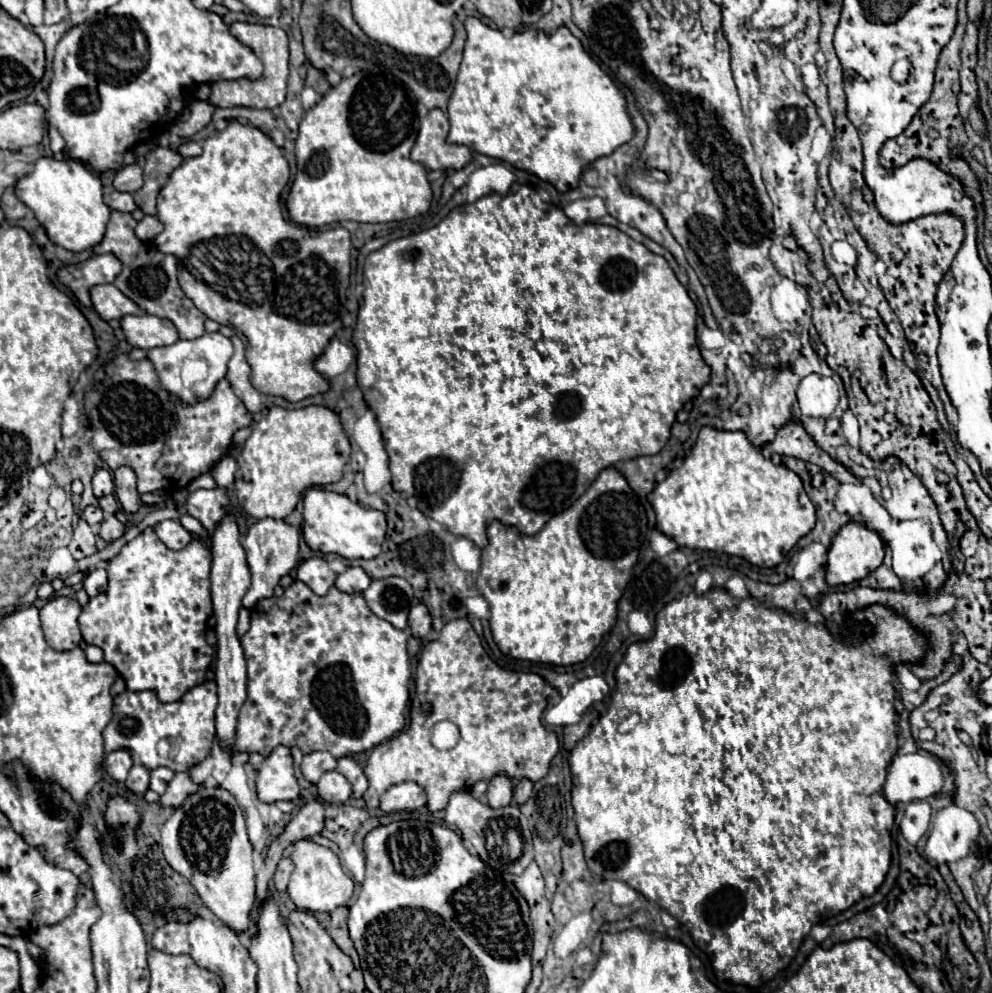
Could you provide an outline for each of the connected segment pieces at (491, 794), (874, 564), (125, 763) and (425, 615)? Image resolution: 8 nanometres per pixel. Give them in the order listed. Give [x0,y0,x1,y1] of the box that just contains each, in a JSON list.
[[488,775,514,809],[826,521,886,585],[104,749,132,781],[408,603,432,639]]

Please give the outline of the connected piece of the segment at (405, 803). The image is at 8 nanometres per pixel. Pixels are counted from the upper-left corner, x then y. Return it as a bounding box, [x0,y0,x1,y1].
[380,781,428,813]

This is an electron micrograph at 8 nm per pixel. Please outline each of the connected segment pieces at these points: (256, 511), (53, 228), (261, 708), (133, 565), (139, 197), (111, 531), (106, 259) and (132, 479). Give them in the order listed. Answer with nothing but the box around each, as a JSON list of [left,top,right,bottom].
[[236,405,350,519],[16,157,110,253],[190,581,412,785],[78,527,214,703],[134,147,184,215],[98,515,126,543],[58,255,122,307],[114,467,140,513]]

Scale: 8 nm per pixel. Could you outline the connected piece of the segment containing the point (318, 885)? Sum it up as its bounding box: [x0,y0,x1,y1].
[288,839,354,913]

